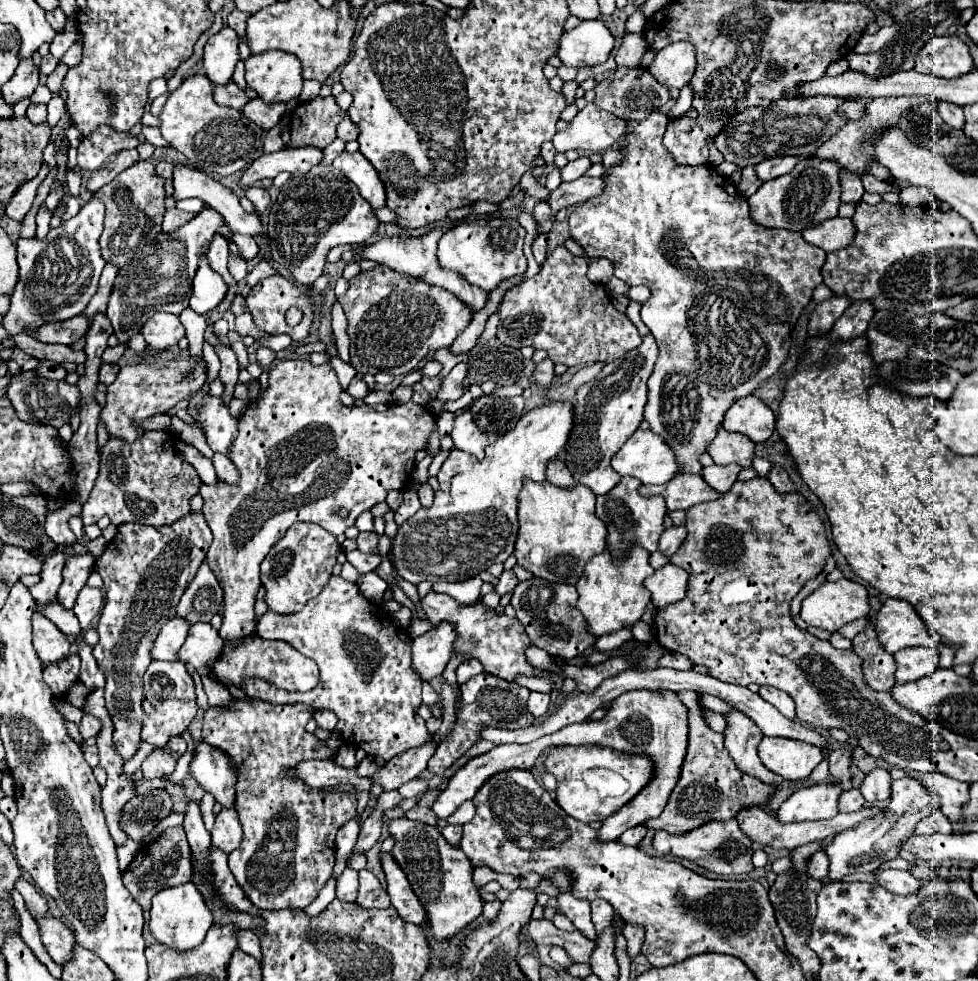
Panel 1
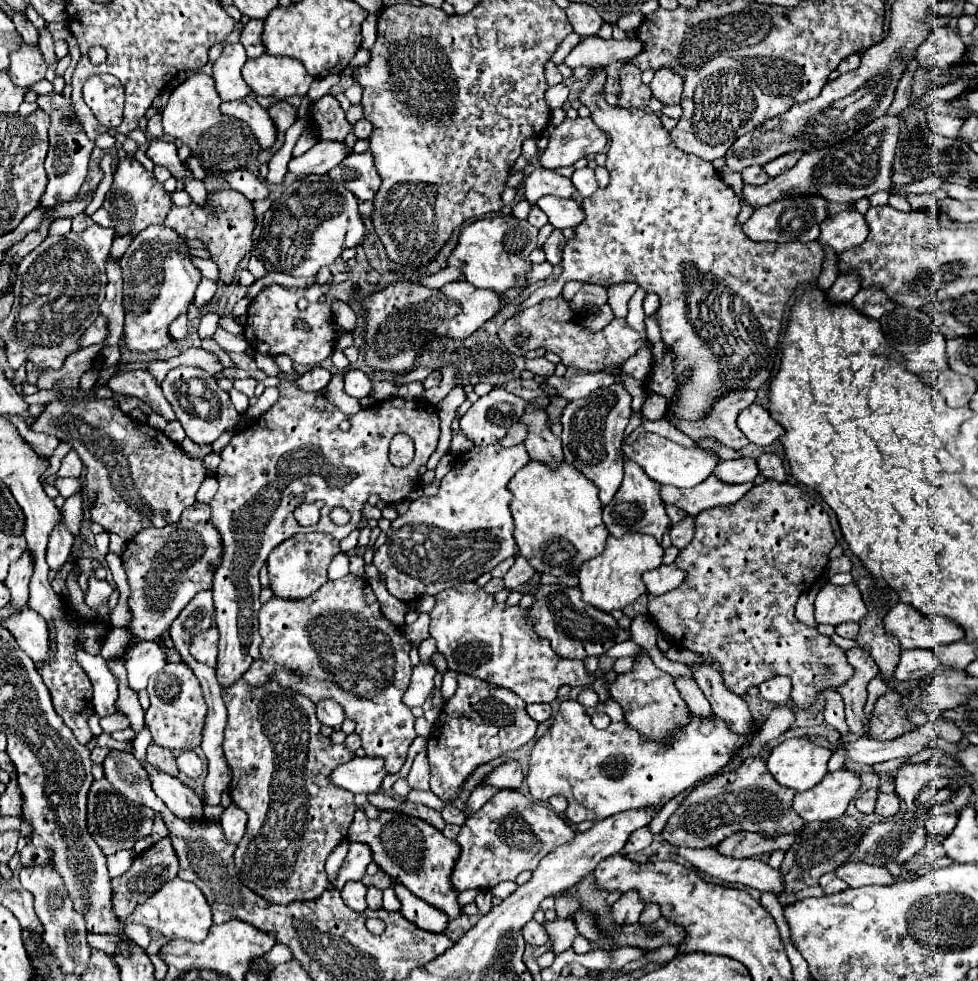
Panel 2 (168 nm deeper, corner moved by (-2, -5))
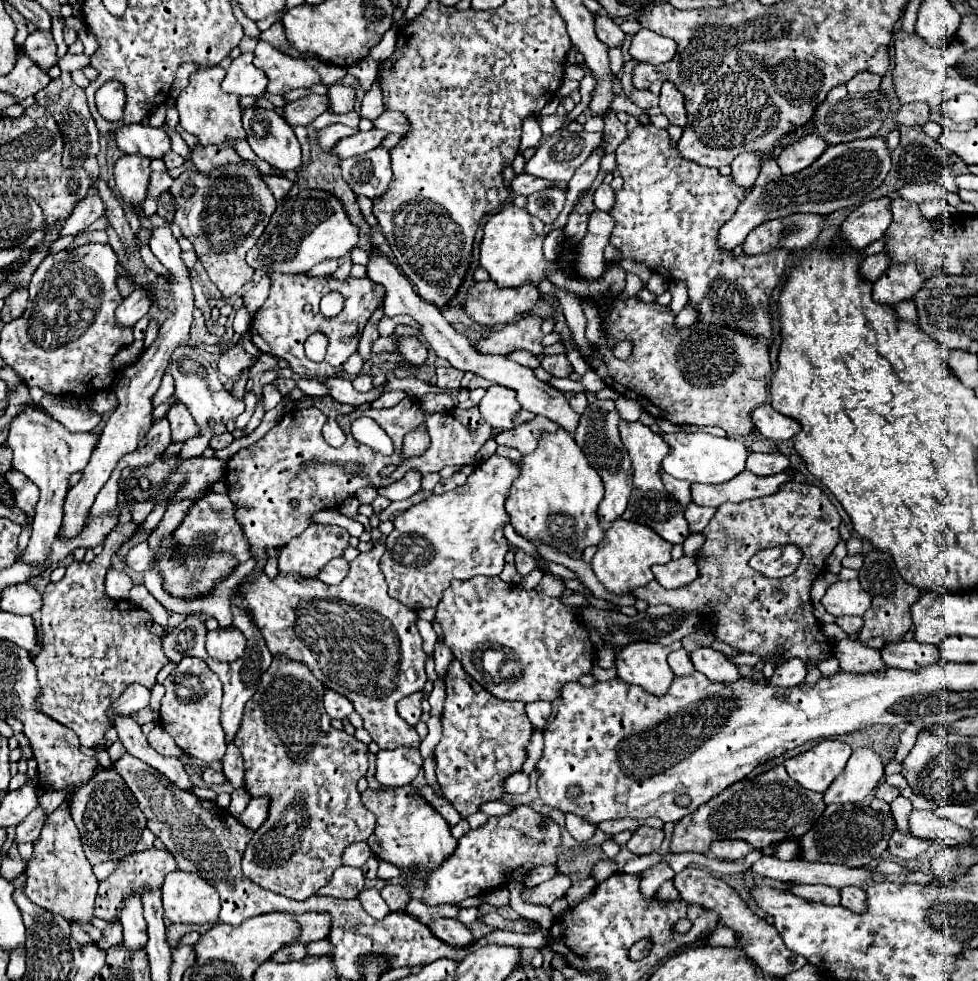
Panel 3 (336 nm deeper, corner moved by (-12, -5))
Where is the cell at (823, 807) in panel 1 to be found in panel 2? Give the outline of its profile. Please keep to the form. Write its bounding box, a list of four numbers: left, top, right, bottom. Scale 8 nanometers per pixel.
[793,769,861,821]

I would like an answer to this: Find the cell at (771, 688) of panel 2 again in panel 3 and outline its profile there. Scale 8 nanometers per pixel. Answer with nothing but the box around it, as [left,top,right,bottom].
[771,659,807,687]

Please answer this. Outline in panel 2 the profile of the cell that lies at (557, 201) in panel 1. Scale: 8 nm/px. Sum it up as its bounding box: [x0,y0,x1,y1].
[523,169,575,203]

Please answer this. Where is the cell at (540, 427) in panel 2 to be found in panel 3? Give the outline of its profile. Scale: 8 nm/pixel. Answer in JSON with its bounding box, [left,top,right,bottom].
[495,415,563,455]

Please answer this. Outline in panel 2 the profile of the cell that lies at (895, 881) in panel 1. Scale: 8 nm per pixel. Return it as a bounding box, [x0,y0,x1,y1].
[835,861,895,887]

